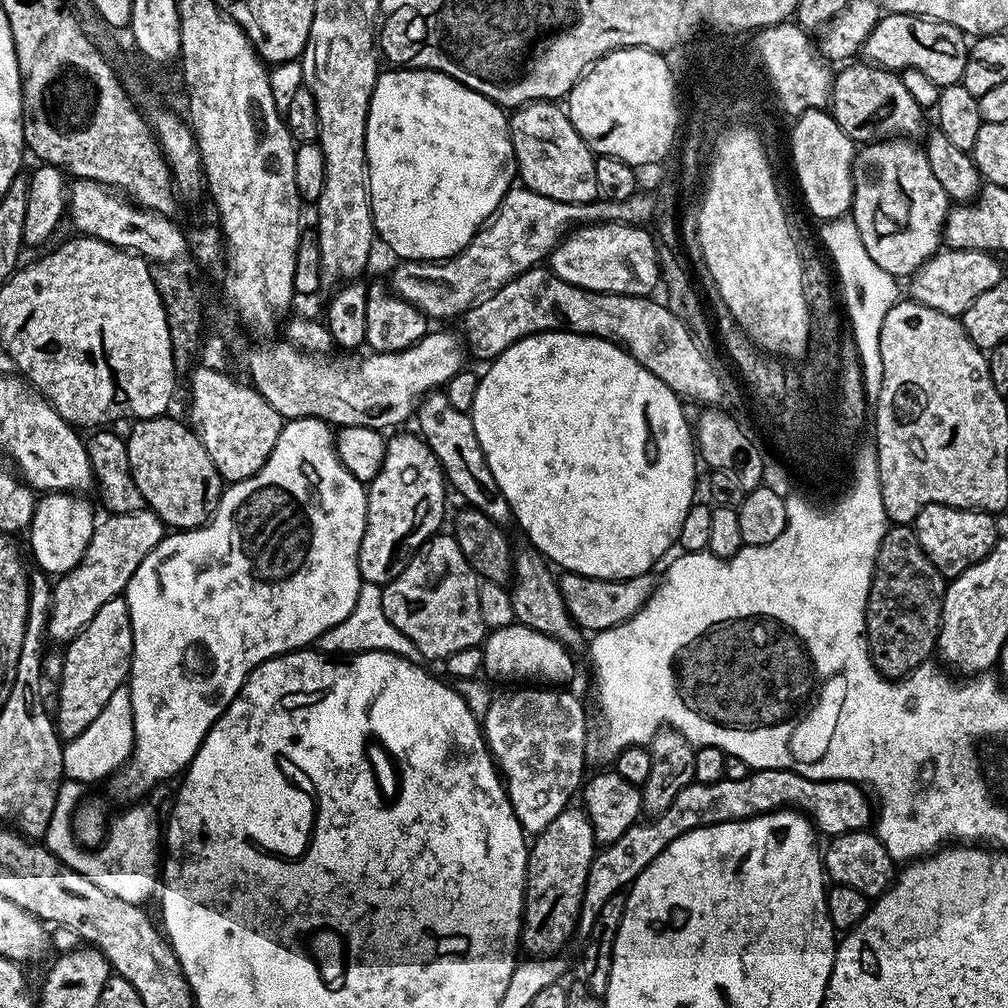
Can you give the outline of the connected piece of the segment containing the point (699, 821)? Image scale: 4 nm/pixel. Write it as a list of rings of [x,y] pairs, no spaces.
[[[758,768],[749,770],[746,778],[723,779],[709,784],[693,782],[676,795],[674,802],[670,802],[662,814],[633,824],[626,834],[622,834],[622,838],[613,844],[603,845],[592,857],[580,907],[579,931],[587,934],[590,926],[594,926],[594,918],[598,918],[598,910],[602,910],[606,898],[623,893],[638,878],[638,874],[642,874],[642,870],[646,870],[646,866],[650,866],[650,862],[654,862],[654,858],[658,858],[658,854],[674,842],[674,838],[682,838],[682,834],[690,830],[731,820],[749,820],[751,816],[767,812],[795,810],[812,821],[813,829],[821,837],[831,838],[847,832],[859,832],[873,823],[874,804],[868,801],[867,795],[869,793],[853,780],[811,780],[781,768]]]

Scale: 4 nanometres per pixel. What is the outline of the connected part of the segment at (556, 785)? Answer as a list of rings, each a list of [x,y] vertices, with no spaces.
[[[512,686],[509,692],[496,692],[486,714],[482,717],[484,740],[488,751],[496,761],[503,779],[504,789],[512,803],[514,814],[525,833],[535,834],[546,830],[562,810],[573,803],[572,795],[577,795],[584,772],[584,743],[588,740],[588,716],[584,704],[572,692],[557,690],[552,686]]]

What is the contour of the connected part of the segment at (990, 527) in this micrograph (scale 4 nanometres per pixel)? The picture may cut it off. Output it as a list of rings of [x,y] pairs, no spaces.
[[[928,504],[915,518],[916,537],[922,550],[934,562],[941,576],[951,578],[962,574],[974,562],[982,562],[996,544],[997,517],[991,512],[975,512],[972,508],[951,508],[941,504]]]

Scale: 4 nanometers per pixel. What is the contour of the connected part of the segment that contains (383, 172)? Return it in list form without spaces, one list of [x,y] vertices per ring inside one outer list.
[[[396,68],[381,71],[370,98],[366,118],[366,162],[368,163],[368,197],[372,207],[372,227],[375,235],[393,252],[405,260],[448,260],[462,251],[474,238],[474,234],[491,220],[502,198],[513,187],[516,171],[516,155],[512,149],[512,136],[508,133],[508,116],[501,105],[490,98],[470,90],[462,82],[441,72],[430,72],[426,68]]]

